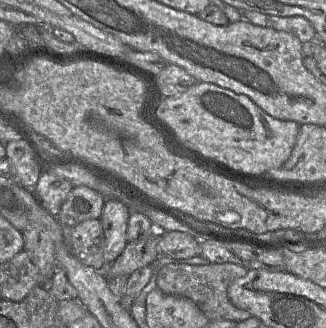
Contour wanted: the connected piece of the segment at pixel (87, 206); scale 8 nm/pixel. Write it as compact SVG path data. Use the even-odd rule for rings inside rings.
M73 187L56 218L64 229L72 229L83 221L100 219L105 201L91 188Z

